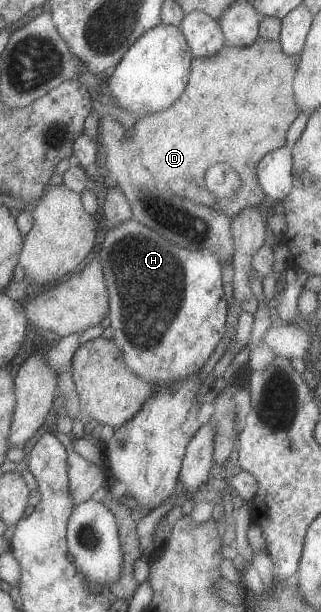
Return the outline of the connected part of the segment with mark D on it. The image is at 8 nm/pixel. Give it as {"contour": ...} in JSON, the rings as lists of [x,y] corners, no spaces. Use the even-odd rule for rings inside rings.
{"contour":[[[258,38],[250,47],[227,44],[210,57],[193,57],[190,77],[184,93],[166,111],[137,118],[130,130],[138,145],[142,165],[152,176],[165,184],[165,189],[206,207],[212,207],[229,218],[246,207],[260,206],[265,197],[258,181],[257,165],[271,151],[286,145],[286,133],[298,117],[299,109],[294,99],[294,78],[298,59],[282,51],[279,40],[268,41]],[[216,163],[226,163],[238,171],[242,189],[232,199],[216,197],[206,189],[204,173]]]}

